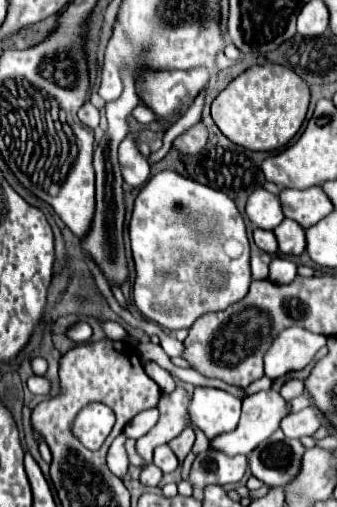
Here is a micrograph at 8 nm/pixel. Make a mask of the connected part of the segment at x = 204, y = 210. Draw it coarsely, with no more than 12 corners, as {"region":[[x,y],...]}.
{"region":[[177,171],[139,191],[135,307],[189,329],[249,291],[235,201]]}

